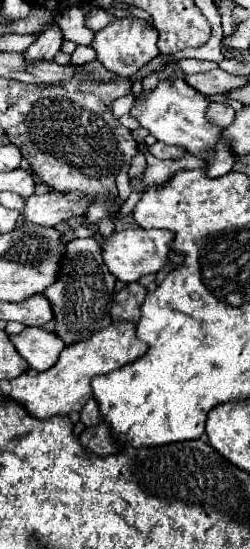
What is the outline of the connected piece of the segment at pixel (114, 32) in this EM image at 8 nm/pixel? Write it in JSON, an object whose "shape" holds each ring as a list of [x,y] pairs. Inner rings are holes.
{"shape":[[[117,19],[117,21],[109,23],[105,29],[95,33],[91,47],[95,49],[97,59],[101,61],[101,65],[105,69],[109,69],[117,75],[129,77],[129,79],[133,79],[133,75],[159,53],[157,31],[151,29],[151,25],[141,19]]]}

